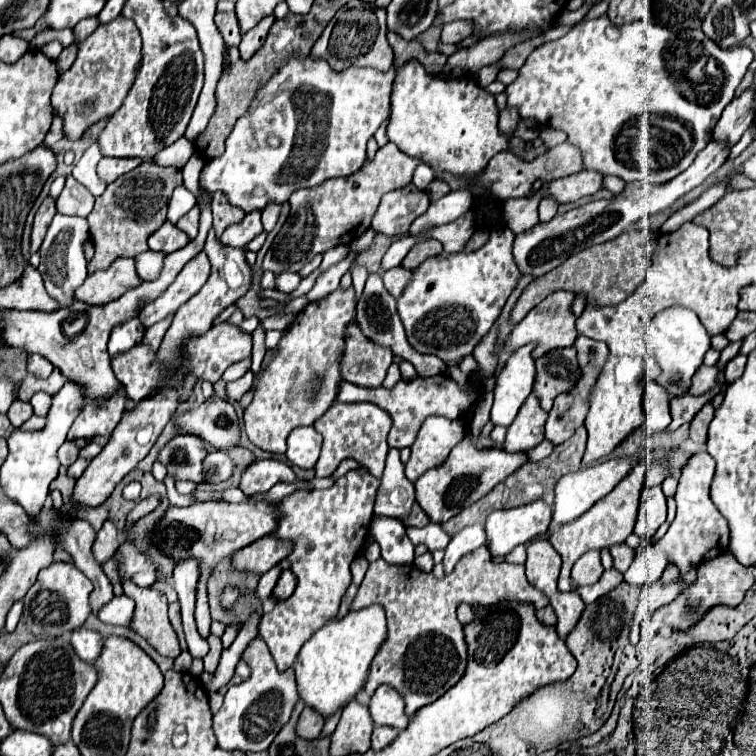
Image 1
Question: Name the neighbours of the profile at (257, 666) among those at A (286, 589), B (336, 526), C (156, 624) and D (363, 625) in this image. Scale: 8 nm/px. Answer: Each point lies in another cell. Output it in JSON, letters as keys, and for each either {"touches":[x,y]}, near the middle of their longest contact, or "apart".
{"A":"apart","B":{"touches":[272,656]},"C":"apart","D":{"touches":[294,683]}}

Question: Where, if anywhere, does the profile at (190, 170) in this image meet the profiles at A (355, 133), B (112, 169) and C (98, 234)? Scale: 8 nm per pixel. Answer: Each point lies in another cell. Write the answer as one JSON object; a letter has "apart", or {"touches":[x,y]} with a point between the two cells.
{"A":{"touches":[199,177]},"B":"apart","C":{"touches":[182,176]}}

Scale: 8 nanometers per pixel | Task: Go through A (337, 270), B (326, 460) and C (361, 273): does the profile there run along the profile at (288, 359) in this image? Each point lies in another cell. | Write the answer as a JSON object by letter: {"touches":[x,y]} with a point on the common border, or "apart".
{"A":{"touches":[325,295]},"B":{"touches":[325,412]},"C":{"touches":[355,293]}}

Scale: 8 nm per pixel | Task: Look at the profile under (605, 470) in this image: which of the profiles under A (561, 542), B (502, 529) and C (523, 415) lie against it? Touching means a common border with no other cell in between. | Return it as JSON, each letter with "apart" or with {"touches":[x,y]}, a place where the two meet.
{"A":{"touches":[596,502]},"B":{"touches":[551,517]},"C":"apart"}

